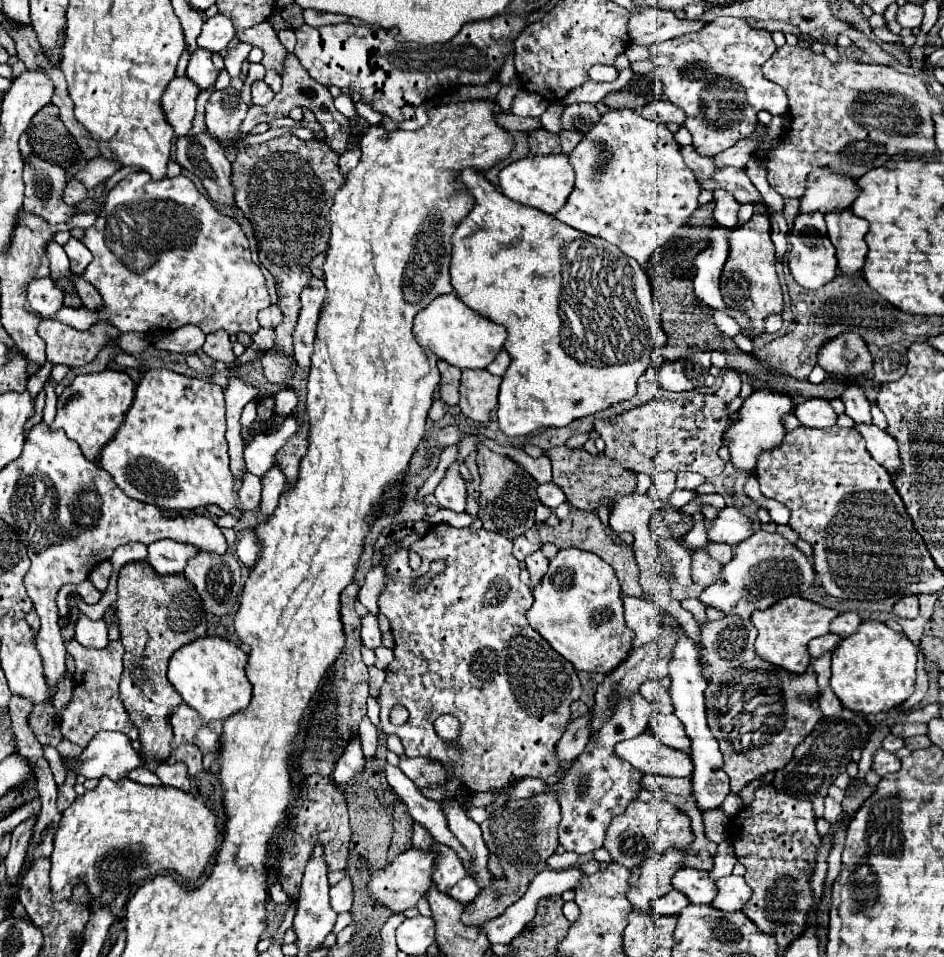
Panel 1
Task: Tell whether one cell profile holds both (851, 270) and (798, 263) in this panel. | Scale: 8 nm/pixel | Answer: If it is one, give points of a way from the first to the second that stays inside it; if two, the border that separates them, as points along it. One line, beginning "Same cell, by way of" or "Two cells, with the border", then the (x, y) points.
Two cells, with the border (824, 215), (829, 240), (831, 240), (836, 250), (835, 256), (837, 257), (839, 272)

